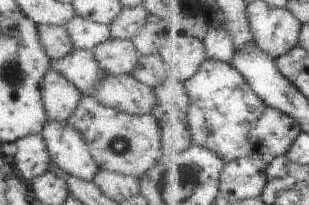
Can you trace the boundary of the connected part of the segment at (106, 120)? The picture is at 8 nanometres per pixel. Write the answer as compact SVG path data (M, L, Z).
M84 95L67 123L85 139L90 147L90 155L100 170L106 169L138 179L145 171L154 167L163 155L160 125L151 114L133 116L106 107L94 98Z

